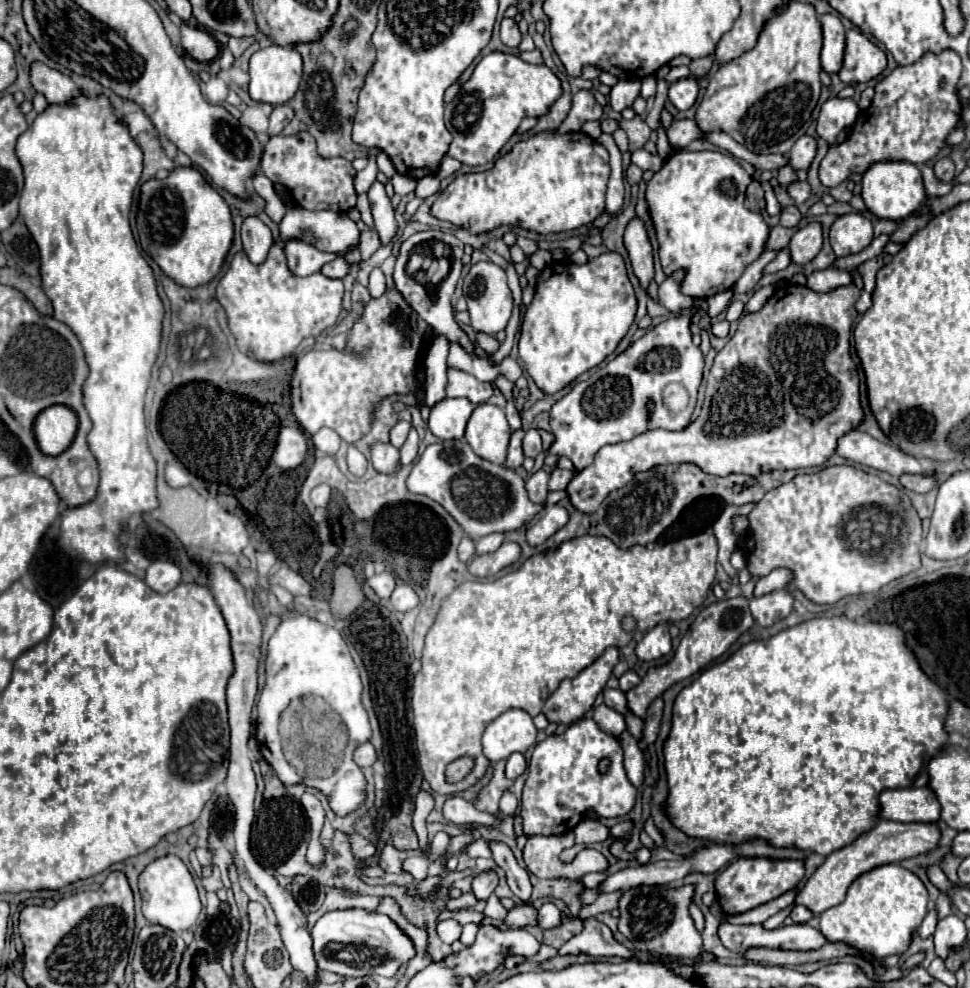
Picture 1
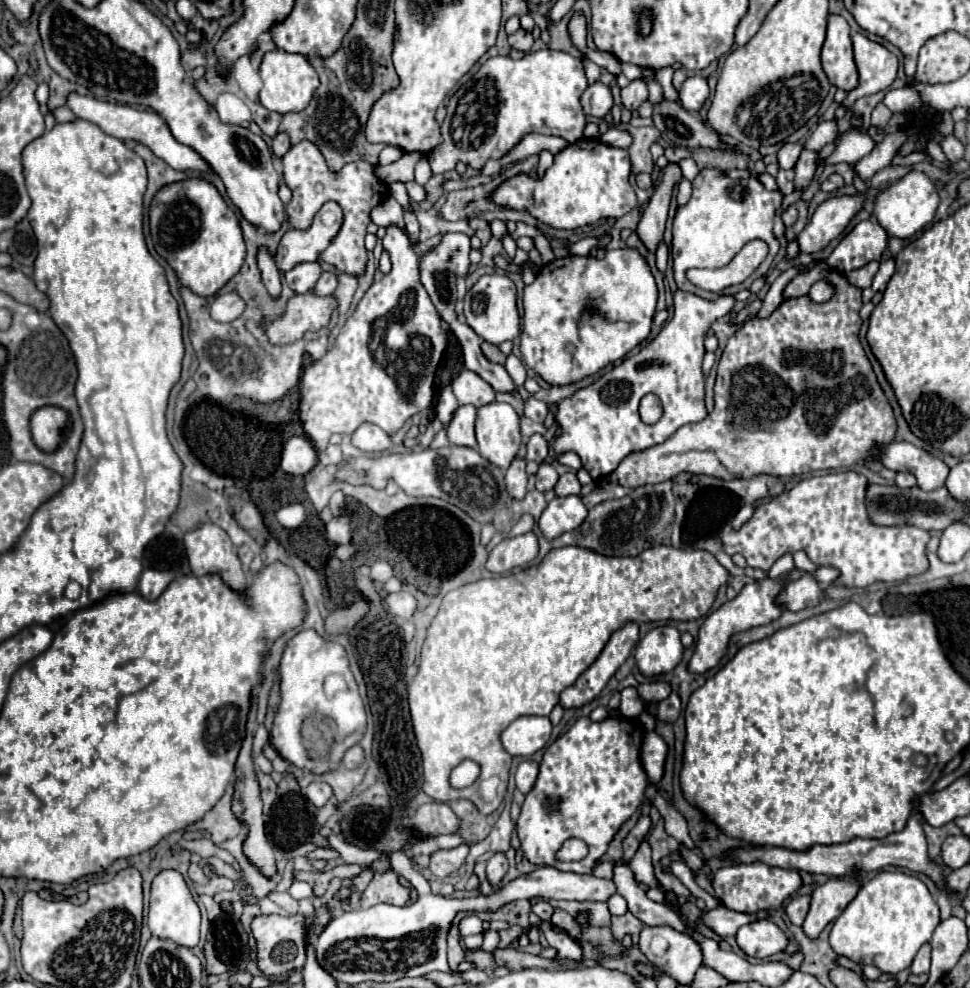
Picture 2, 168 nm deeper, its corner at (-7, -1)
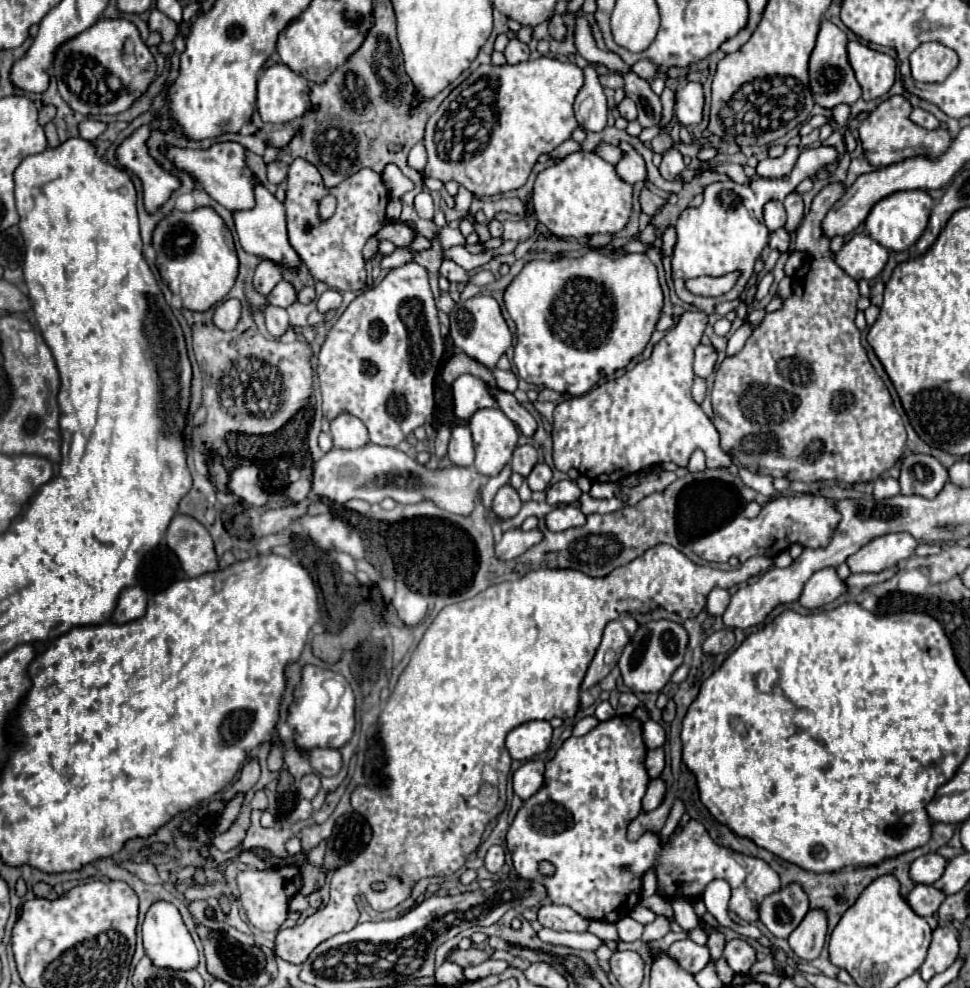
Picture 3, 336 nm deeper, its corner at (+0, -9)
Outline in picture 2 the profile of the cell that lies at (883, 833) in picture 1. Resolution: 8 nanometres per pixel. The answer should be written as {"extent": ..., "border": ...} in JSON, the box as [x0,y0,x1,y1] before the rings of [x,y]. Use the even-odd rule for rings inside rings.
{"extent":[803,879,859,939],"border":[[[829,879],[821,887],[817,887],[811,895],[811,909],[803,923],[803,931],[809,939],[817,939],[821,931],[841,915],[841,911],[853,901],[859,891],[859,879]]]}

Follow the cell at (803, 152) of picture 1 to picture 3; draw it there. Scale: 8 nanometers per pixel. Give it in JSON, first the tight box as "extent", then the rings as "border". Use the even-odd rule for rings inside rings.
{"extent":[784,191,804,233],"border":[[[792,191],[786,199],[784,199],[784,207],[786,207],[786,213],[788,213],[788,221],[786,221],[786,229],[790,233],[796,231],[796,227],[800,225],[802,217],[804,217],[804,203],[802,203],[802,197],[798,191]]]}

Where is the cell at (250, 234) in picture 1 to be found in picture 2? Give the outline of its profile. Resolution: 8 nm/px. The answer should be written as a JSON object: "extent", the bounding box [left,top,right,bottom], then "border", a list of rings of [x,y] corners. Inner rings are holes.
{"extent":[257,249,281,299],"border":[[[261,249],[257,259],[259,259],[259,269],[261,269],[265,289],[273,299],[277,299],[281,295],[281,277],[279,277],[279,271],[273,263],[273,257],[265,249]]]}

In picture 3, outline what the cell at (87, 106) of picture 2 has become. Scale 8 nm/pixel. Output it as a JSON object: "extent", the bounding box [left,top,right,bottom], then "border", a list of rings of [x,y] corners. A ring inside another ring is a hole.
{"extent":[160,141,258,211],"border":[[[224,141],[224,143],[214,143],[208,149],[190,149],[190,147],[166,145],[160,151],[178,171],[192,175],[196,185],[200,189],[204,189],[220,205],[224,205],[226,209],[240,211],[240,209],[252,209],[254,207],[254,185],[258,179],[248,169],[248,165],[244,161],[244,147],[240,143]]]}

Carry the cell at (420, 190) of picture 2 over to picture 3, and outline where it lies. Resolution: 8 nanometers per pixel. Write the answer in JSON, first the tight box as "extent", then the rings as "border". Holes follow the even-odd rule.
{"extent":[414,191,434,219],"border":[[[426,191],[418,193],[416,199],[414,199],[414,209],[416,209],[418,217],[422,217],[422,219],[432,219],[432,217],[434,217],[434,203],[432,203],[430,193],[426,193]]]}

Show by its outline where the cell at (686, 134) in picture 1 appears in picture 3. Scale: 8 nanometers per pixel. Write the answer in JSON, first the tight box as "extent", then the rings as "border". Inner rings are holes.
{"extent":[624,73,662,127],"border":[[[628,73],[624,77],[626,97],[630,97],[638,107],[638,123],[642,127],[654,127],[662,121],[662,103],[660,97],[650,89],[650,83]]]}

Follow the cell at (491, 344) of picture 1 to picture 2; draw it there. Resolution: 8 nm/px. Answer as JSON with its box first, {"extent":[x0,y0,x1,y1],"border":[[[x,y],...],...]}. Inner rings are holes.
{"extent":[481,343,505,363],"border":[[[481,343],[481,351],[483,351],[483,355],[489,359],[489,361],[493,361],[493,363],[505,363],[505,355],[499,351],[499,347],[493,347],[491,343]]]}

